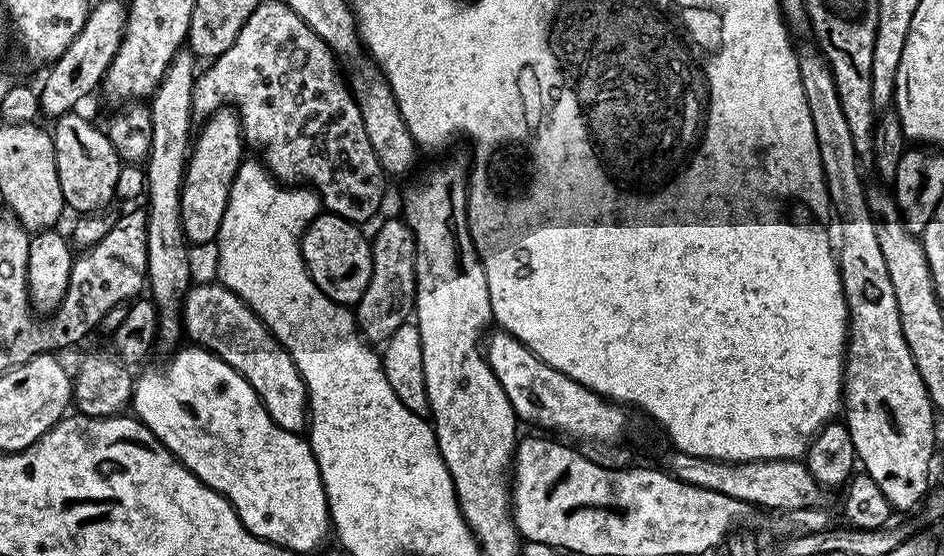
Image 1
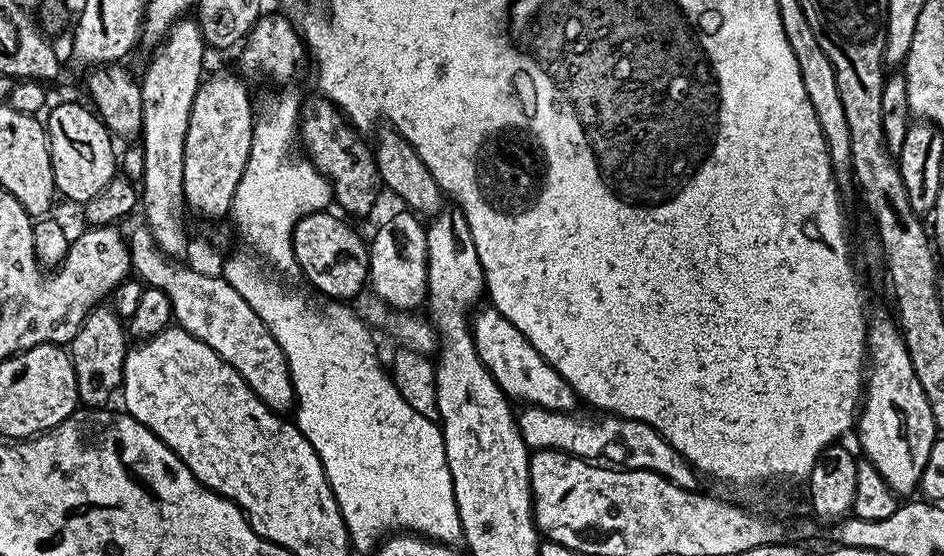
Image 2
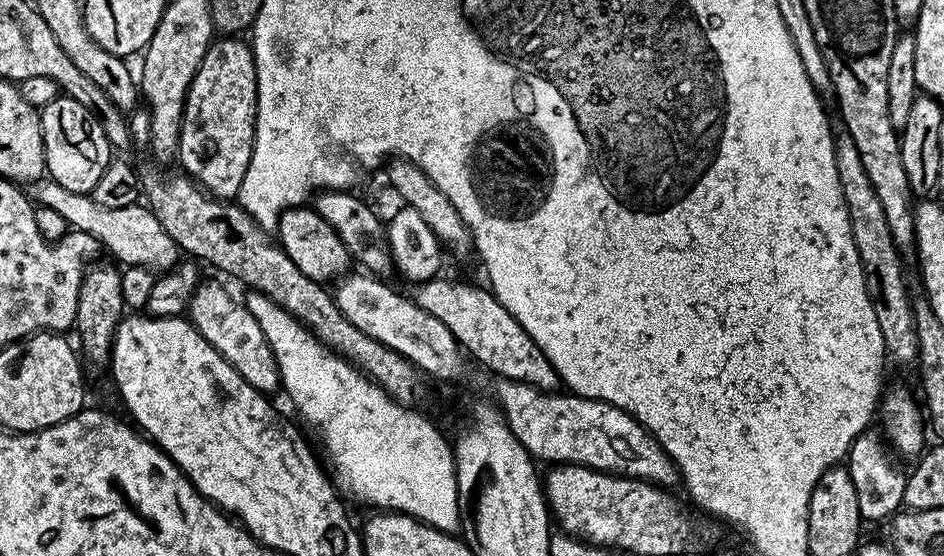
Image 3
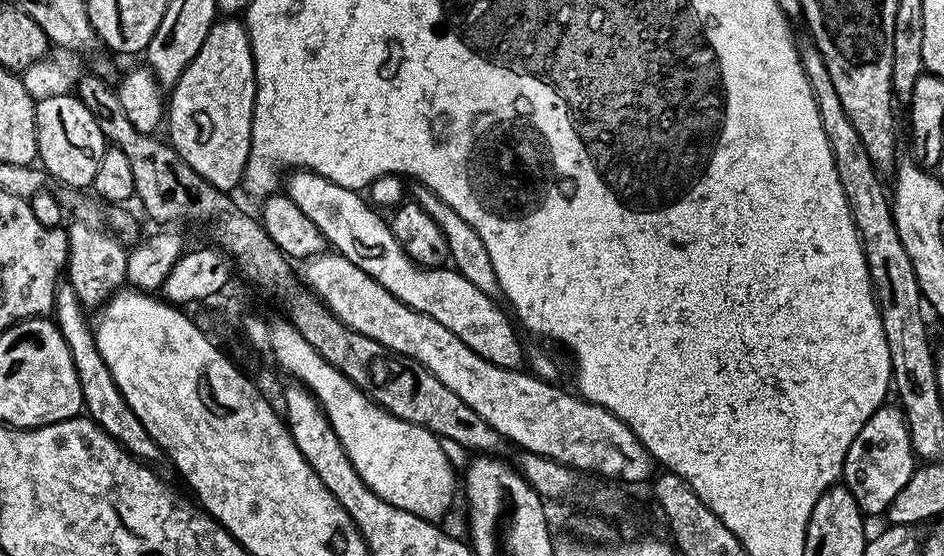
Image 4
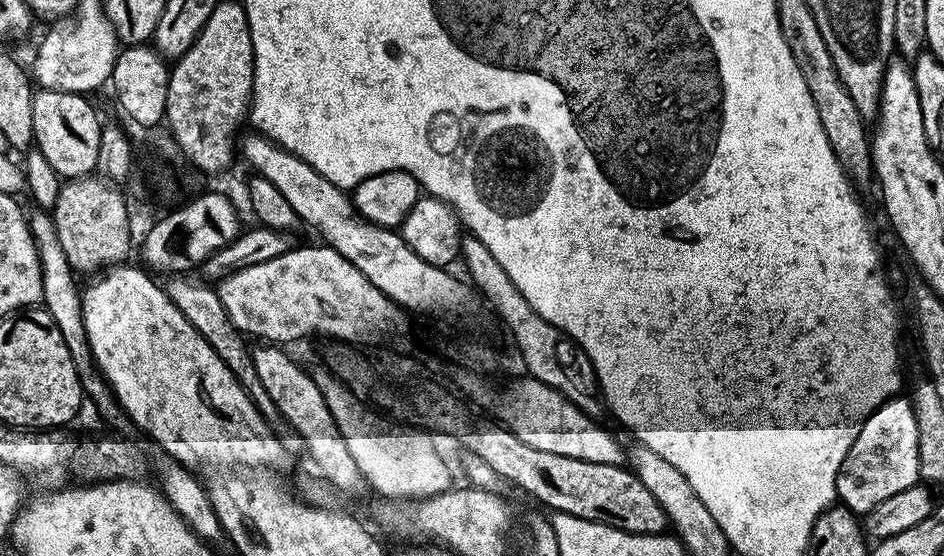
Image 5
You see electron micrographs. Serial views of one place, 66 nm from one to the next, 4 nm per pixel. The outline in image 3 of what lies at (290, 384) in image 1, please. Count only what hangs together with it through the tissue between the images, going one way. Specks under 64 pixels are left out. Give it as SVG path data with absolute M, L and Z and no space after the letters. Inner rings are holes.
M44 178L31 189L31 199L37 205L58 210L62 218L66 218L69 229L77 232L89 232L114 256L117 263L130 266L145 266L154 272L171 271L180 260L180 251L173 239L162 229L161 223L147 205L135 204L121 209L98 206L87 195L66 190L66 186L58 186L51 178ZM214 280L206 283L203 281L197 285L189 300L186 309L189 323L220 352L224 360L238 370L246 382L262 393L272 394L280 386L280 372L273 351L270 350L257 319L245 305L238 306L233 302L229 292L220 283Z

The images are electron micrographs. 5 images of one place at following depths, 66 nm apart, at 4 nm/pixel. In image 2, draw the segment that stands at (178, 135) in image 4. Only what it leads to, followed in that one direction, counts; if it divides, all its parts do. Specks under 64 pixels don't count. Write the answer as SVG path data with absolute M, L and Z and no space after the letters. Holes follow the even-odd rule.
M233 72L209 75L201 83L190 110L190 130L186 130L186 162L182 170L184 203L208 220L220 220L223 216L225 219L231 213L234 194L240 191L242 174L250 158L254 127L252 100L243 84L245 81Z

